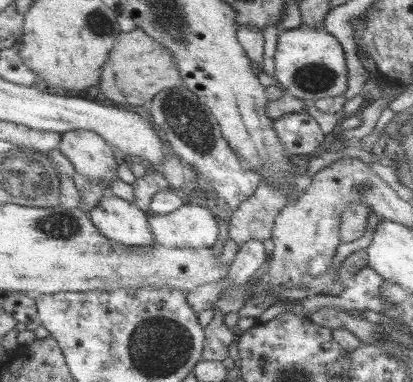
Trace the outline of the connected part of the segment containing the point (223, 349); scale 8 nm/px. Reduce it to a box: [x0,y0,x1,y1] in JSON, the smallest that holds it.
[203,309,238,361]

